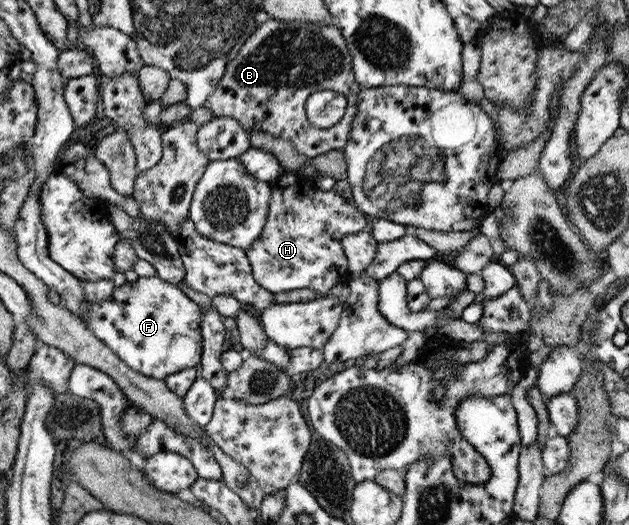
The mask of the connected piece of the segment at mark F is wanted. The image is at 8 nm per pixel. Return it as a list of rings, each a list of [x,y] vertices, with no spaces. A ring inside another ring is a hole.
[[[157,275],[151,277],[138,277],[134,282],[127,282],[115,287],[111,295],[103,298],[101,302],[88,302],[86,304],[86,327],[95,338],[107,345],[107,348],[125,363],[127,368],[135,370],[141,376],[165,380],[173,372],[193,368],[199,364],[201,354],[201,330],[199,330],[199,317],[201,310],[185,296],[185,294],[171,283],[161,280]]]

